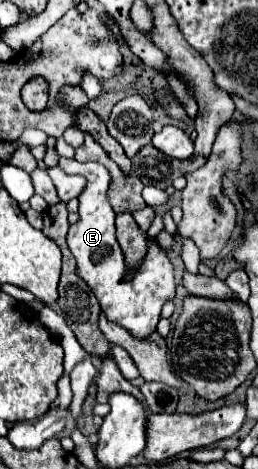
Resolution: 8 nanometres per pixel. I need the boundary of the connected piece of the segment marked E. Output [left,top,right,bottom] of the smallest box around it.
[58,158,176,338]

